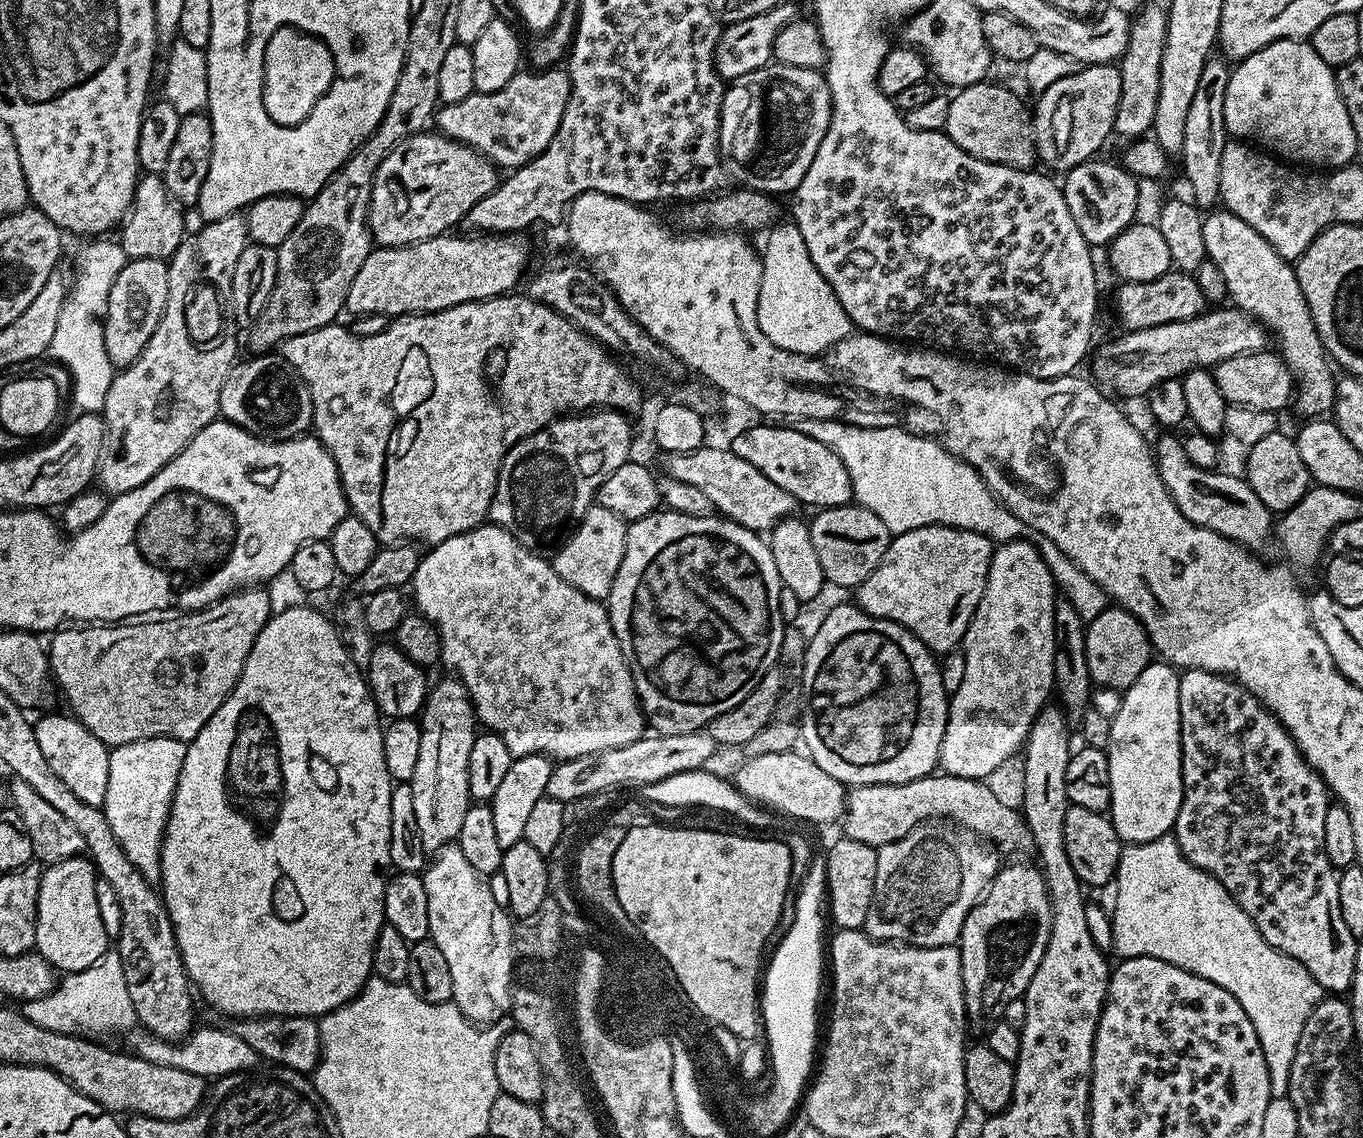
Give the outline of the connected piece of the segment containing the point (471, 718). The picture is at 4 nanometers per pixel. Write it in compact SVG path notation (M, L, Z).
M452 674L445 677L429 687L418 717L422 743L418 749L418 767L410 782L414 790L418 838L422 838L422 846L428 854L435 854L456 841L462 830L462 821L466 819L466 810L473 803L468 771L470 750L478 735L478 721L464 683Z

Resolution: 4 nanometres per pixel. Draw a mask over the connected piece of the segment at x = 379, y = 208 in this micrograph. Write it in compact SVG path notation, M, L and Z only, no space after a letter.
M425 130L406 138L386 158L374 174L368 229L381 248L401 248L435 236L445 235L486 194L496 189L497 165L480 152L459 144L436 130Z

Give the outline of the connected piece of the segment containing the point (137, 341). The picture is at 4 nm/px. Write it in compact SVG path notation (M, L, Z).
M138 258L129 260L126 266L122 266L122 274L118 274L118 278L114 278L114 286L110 286L110 298L104 319L106 354L113 369L129 368L142 354L154 330L158 330L158 322L166 310L167 297L168 261Z

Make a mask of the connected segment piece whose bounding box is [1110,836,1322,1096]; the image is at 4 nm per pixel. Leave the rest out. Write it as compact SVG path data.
M1160 836L1157 840L1151 840L1150 842L1130 844L1121 847L1120 861L1116 867L1114 877L1114 889L1115 888L1116 909L1112 908L1110 913L1113 928L1112 947L1115 954L1118 954L1117 957L1149 956L1150 958L1158 958L1162 962L1170 962L1182 970L1198 974L1198 978L1206 978L1210 982L1222 986L1222 990L1226 990L1230 993L1238 1002L1238 1006L1242 1006L1242 1010L1246 1010L1250 1022L1254 1022L1254 1030L1258 1034L1258 1042L1262 1042L1262 1054L1266 1054L1266 1066L1270 1070L1272 1095L1287 1096L1288 1083L1290 1082L1290 1066L1294 1062L1298 1038L1302 1038L1302 1026L1306 1026L1306 1018L1310 1018L1310 1010L1314 1010L1314 1006L1322 999L1320 984L1306 970L1306 966L1302 966L1294 958L1290 958L1286 954L1282 954L1274 946L1270 946L1270 942L1266 942L1266 938L1262 938L1262 934L1256 929L1251 918L1237 906L1234 902L1234 898L1222 886L1222 882L1218 882L1210 873L1203 872L1198 866L1191 864L1189 860L1184 857L1179 846L1176 845L1175 839L1169 838L1168 836Z

